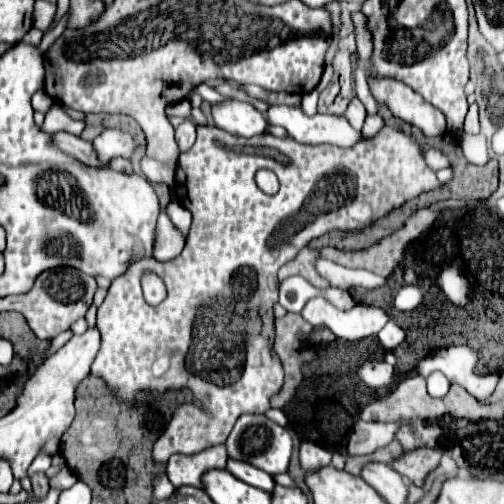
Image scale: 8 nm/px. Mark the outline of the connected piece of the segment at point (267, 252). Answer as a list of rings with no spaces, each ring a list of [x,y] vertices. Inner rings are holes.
[[[207,124],[207,126],[197,126],[197,142],[193,144],[193,148],[190,148],[189,152],[180,153],[177,164],[177,174],[175,174],[175,194],[177,198],[179,198],[179,204],[181,204],[183,208],[187,208],[187,210],[191,212],[191,216],[193,216],[191,230],[189,230],[189,234],[187,234],[187,238],[185,238],[185,248],[181,250],[181,254],[179,254],[177,258],[173,258],[173,260],[169,260],[169,262],[159,262],[159,260],[155,260],[155,258],[141,258],[141,260],[131,262],[129,268],[127,268],[121,276],[117,276],[117,278],[111,282],[109,292],[107,292],[103,304],[99,306],[99,312],[97,312],[97,328],[99,328],[99,332],[101,332],[101,350],[99,350],[97,356],[95,356],[95,362],[93,362],[93,366],[91,366],[91,374],[101,376],[101,378],[107,382],[107,386],[109,386],[119,398],[123,398],[125,402],[131,404],[133,398],[135,398],[135,394],[141,392],[141,390],[149,390],[149,392],[151,392],[151,390],[159,390],[159,392],[163,392],[163,390],[183,388],[183,386],[191,388],[193,394],[195,394],[195,398],[199,398],[199,404],[195,404],[195,402],[185,402],[185,404],[181,404],[181,406],[175,410],[175,414],[173,414],[169,424],[167,424],[167,428],[157,442],[155,442],[153,460],[163,460],[169,452],[171,452],[171,454],[177,454],[177,452],[173,452],[173,448],[179,448],[179,450],[181,450],[181,448],[187,448],[187,450],[191,450],[191,454],[195,454],[193,448],[197,448],[197,446],[199,446],[199,450],[203,450],[203,448],[209,448],[209,446],[223,444],[223,442],[227,440],[227,436],[229,436],[229,432],[231,432],[235,420],[237,420],[241,414],[245,414],[245,412],[249,412],[249,414],[263,414],[265,410],[269,410],[269,398],[271,398],[275,392],[279,392],[279,388],[283,386],[283,368],[281,368],[279,358],[275,356],[275,352],[273,352],[273,348],[271,348],[273,330],[275,330],[275,324],[273,324],[273,304],[277,302],[277,288],[279,288],[277,270],[279,270],[283,264],[287,264],[289,260],[293,260],[293,258],[297,256],[297,252],[299,252],[301,248],[305,248],[313,238],[323,236],[323,234],[329,232],[329,230],[361,230],[361,228],[369,226],[373,220],[377,220],[379,216],[385,216],[385,214],[391,212],[393,208],[399,208],[403,202],[407,202],[407,200],[419,196],[421,192],[427,192],[427,190],[433,190],[433,188],[439,188],[439,186],[441,186],[441,182],[437,180],[435,172],[429,170],[429,166],[425,164],[421,148],[413,142],[411,136],[407,136],[407,134],[403,134],[401,130],[395,130],[395,128],[391,128],[391,126],[383,126],[383,128],[381,128],[375,136],[371,136],[371,138],[361,138],[361,140],[359,140],[355,146],[351,146],[351,148],[339,148],[339,146],[333,146],[333,144],[315,144],[315,146],[311,146],[311,144],[301,144],[301,142],[297,142],[297,140],[293,140],[293,138],[285,138],[285,140],[283,140],[283,138],[277,138],[277,136],[271,136],[271,134],[259,134],[259,136],[253,136],[253,138],[235,138],[235,136],[231,136],[231,134],[227,134],[227,132],[223,132],[221,128],[211,126],[211,124]],[[247,146],[275,148],[275,150],[279,150],[281,154],[285,154],[285,156],[289,158],[289,162],[277,162],[275,158],[263,156],[261,152],[257,152],[257,154],[241,152],[241,154],[239,154],[239,156],[251,156],[251,160],[255,160],[255,172],[261,170],[261,168],[267,168],[267,170],[273,170],[273,172],[277,174],[277,178],[279,178],[279,182],[281,182],[281,190],[279,190],[277,194],[273,194],[273,196],[263,194],[263,192],[257,188],[257,184],[255,184],[255,174],[249,172],[249,166],[245,166],[245,168],[243,168],[243,166],[237,166],[239,156],[231,156],[231,152],[239,152],[239,150],[243,150],[243,148],[247,148]],[[143,270],[153,270],[155,274],[159,274],[159,276],[163,278],[163,282],[165,282],[165,286],[167,286],[167,298],[165,298],[161,304],[157,304],[157,306],[147,304],[145,298],[143,298],[143,290],[141,290],[141,272],[143,272]],[[225,372],[231,376],[231,382],[227,382]]]

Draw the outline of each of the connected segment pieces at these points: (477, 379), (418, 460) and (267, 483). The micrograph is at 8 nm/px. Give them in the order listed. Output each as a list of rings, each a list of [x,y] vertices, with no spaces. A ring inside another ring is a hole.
[[[451,346],[443,348],[437,352],[431,352],[417,364],[417,374],[427,378],[431,372],[439,370],[443,372],[449,382],[461,384],[471,395],[477,399],[486,399],[493,394],[497,382],[499,382],[499,372],[483,374],[479,376],[475,372],[477,366],[477,354],[467,348],[467,346]]]
[[[423,446],[423,448],[403,452],[403,456],[395,458],[391,462],[391,468],[397,470],[401,476],[409,478],[415,486],[421,486],[427,472],[439,464],[439,458],[441,458],[439,450]]]
[[[229,458],[229,460],[227,460],[227,470],[229,470],[235,478],[239,478],[239,480],[243,480],[243,482],[247,482],[249,486],[255,486],[255,488],[259,488],[259,490],[271,492],[273,486],[275,486],[273,478],[271,478],[267,472],[263,472],[263,470],[251,466],[251,464],[245,464],[245,462],[241,462],[241,460]]]

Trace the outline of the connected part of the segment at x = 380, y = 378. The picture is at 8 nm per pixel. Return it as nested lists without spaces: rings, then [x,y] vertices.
[[[365,360],[359,370],[359,378],[369,386],[369,388],[389,388],[393,382],[393,366],[387,364],[385,360]]]

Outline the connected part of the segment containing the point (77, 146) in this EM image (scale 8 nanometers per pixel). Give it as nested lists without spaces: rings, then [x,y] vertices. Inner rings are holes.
[[[55,132],[51,134],[51,142],[61,150],[61,152],[67,152],[69,156],[81,160],[83,164],[91,164],[91,166],[99,166],[101,162],[97,160],[93,148],[91,148],[91,142],[79,138],[79,136],[73,136],[69,132]]]

